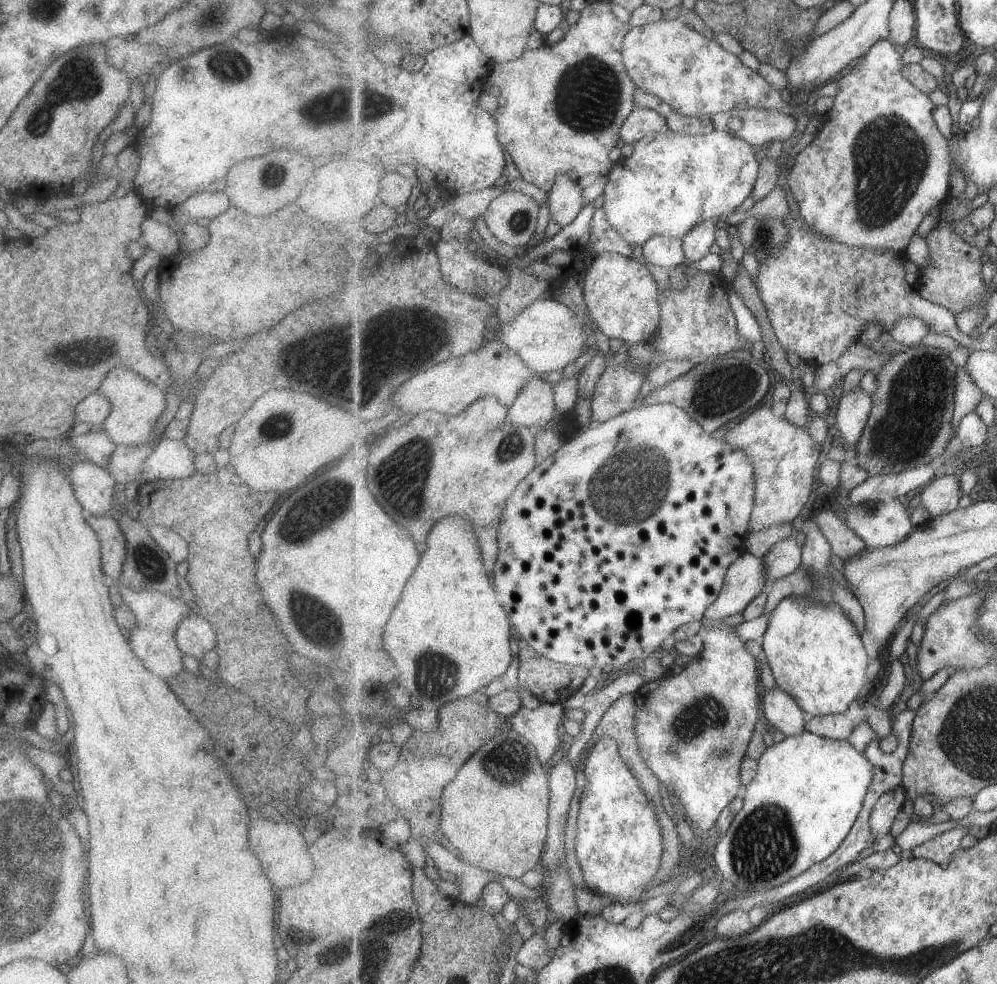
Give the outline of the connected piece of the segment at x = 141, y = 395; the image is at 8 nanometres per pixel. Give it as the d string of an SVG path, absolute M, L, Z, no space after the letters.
M121 365L110 368L105 373L96 392L108 398L110 413L100 428L110 436L116 446L133 446L153 438L151 429L165 408L165 393L156 384L129 367Z

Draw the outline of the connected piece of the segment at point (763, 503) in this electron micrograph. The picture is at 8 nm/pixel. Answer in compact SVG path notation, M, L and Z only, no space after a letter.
M772 405L762 406L747 414L745 418L737 421L724 434L724 439L735 445L735 448L744 450L754 466L756 476L756 495L754 511L750 522L751 531L765 531L774 525L791 524L797 516L804 514L804 507L809 502L809 496L815 489L815 468L821 456L821 445L811 436L805 427L800 427L785 415L776 415Z

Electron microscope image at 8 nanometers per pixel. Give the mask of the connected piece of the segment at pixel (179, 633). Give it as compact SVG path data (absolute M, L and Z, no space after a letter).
M190 611L177 623L174 639L181 654L194 659L201 658L216 646L216 636L211 625L195 611Z

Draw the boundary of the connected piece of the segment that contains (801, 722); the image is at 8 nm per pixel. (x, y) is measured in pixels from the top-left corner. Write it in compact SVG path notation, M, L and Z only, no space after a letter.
M777 684L767 692L765 692L765 690L763 690L763 692L763 708L766 723L775 726L777 730L783 732L786 736L798 735L806 729L808 721L807 712L805 712L804 708L793 695L785 692Z

